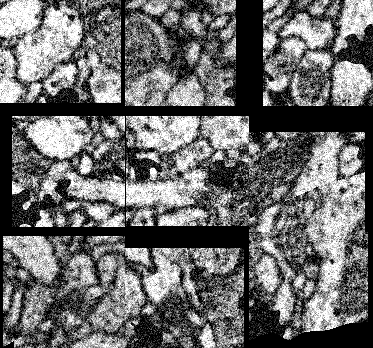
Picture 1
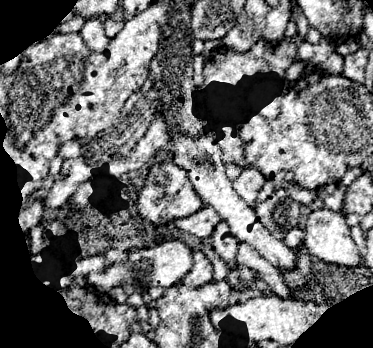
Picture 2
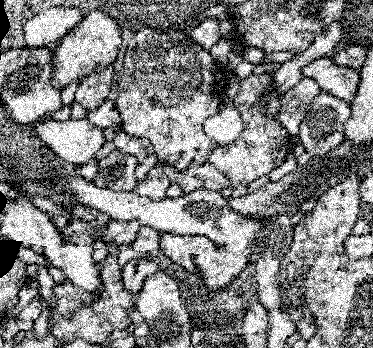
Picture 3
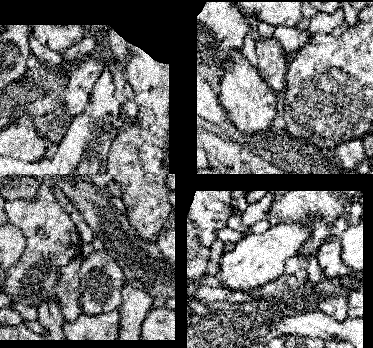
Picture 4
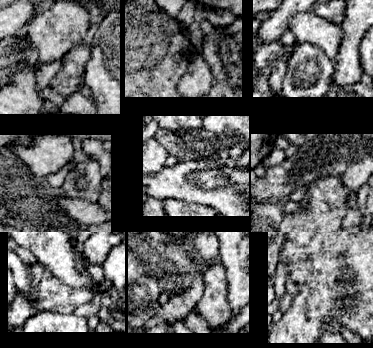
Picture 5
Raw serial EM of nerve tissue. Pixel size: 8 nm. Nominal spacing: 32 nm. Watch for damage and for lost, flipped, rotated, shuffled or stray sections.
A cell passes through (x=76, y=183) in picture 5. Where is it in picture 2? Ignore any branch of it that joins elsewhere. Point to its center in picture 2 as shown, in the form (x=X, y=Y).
(x=279, y=213)

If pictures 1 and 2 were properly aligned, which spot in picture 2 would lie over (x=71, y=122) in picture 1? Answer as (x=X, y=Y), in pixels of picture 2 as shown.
(x=335, y=223)

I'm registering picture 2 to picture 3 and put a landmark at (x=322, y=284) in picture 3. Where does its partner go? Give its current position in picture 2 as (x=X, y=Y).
(x=98, y=115)

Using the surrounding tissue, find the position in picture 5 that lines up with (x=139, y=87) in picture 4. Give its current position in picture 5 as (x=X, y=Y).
(x=287, y=323)

